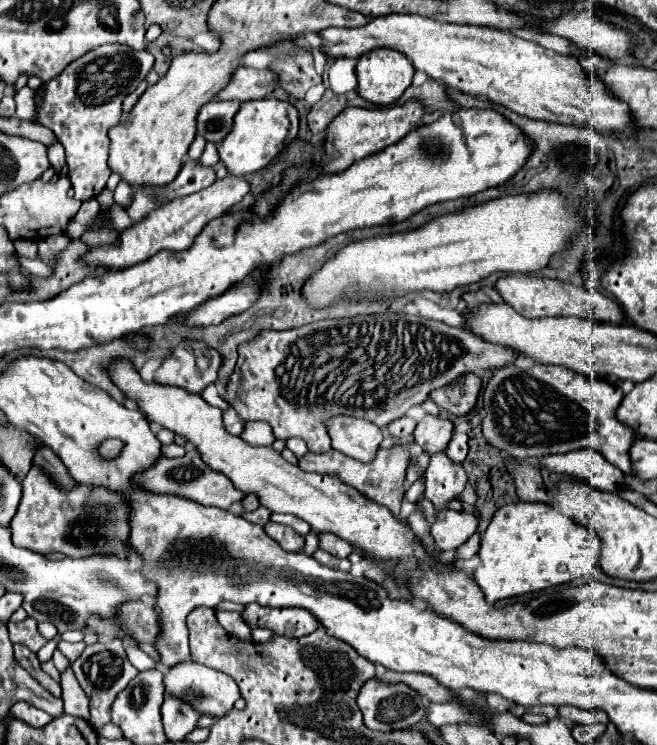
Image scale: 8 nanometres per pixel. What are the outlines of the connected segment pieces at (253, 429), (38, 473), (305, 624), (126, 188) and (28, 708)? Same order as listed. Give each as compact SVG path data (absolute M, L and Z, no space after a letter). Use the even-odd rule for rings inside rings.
M246 422L242 438L252 446L272 446L272 442L276 440L272 428L262 422Z
M32 466L22 478L22 500L16 516L10 522L12 542L38 554L62 552L68 558L84 556L130 556L130 500L120 492L84 482L72 484L68 490L46 474L44 468Z
M248 604L244 620L252 626L268 628L278 636L300 638L318 630L322 624L316 616L310 616L304 608L268 608L260 604Z
M120 182L118 188L116 188L116 192L114 192L114 200L116 200L116 204L122 206L122 208L130 208L130 204L132 204L132 196L134 196L134 188L132 188L130 184L126 184L126 182Z
M16 702L10 708L10 716L18 716L18 718L26 720L26 724L30 724L34 728L42 728L52 720L46 712L42 712L40 708L36 708L32 704L26 704L26 702Z

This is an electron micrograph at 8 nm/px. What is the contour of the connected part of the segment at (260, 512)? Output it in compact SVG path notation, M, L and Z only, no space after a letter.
M260 506L258 510L254 510L254 512L242 512L240 516L246 518L246 520L250 520L252 524L260 524L260 526L264 526L264 524L268 522L268 518L270 518L270 510Z

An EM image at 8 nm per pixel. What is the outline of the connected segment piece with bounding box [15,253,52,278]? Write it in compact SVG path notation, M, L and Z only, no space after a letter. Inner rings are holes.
M17 253L15 258L20 263L22 270L26 273L35 274L43 278L49 277L52 274L52 268L42 262L40 258L29 259Z

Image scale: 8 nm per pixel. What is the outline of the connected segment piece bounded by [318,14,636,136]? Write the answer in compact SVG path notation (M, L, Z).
M388 14L370 20L366 26L360 28L326 28L318 36L322 40L320 50L328 58L358 58L376 48L392 48L402 52L418 72L424 72L434 80L442 80L448 88L456 88L470 96L484 96L490 102L500 104L520 116L528 116L534 120L556 120L558 124L590 124L596 126L600 132L614 132L620 136L630 136L630 132L636 132L626 102L616 100L604 84L592 80L576 58L542 48L536 42L522 40L508 30L448 24L418 14Z

